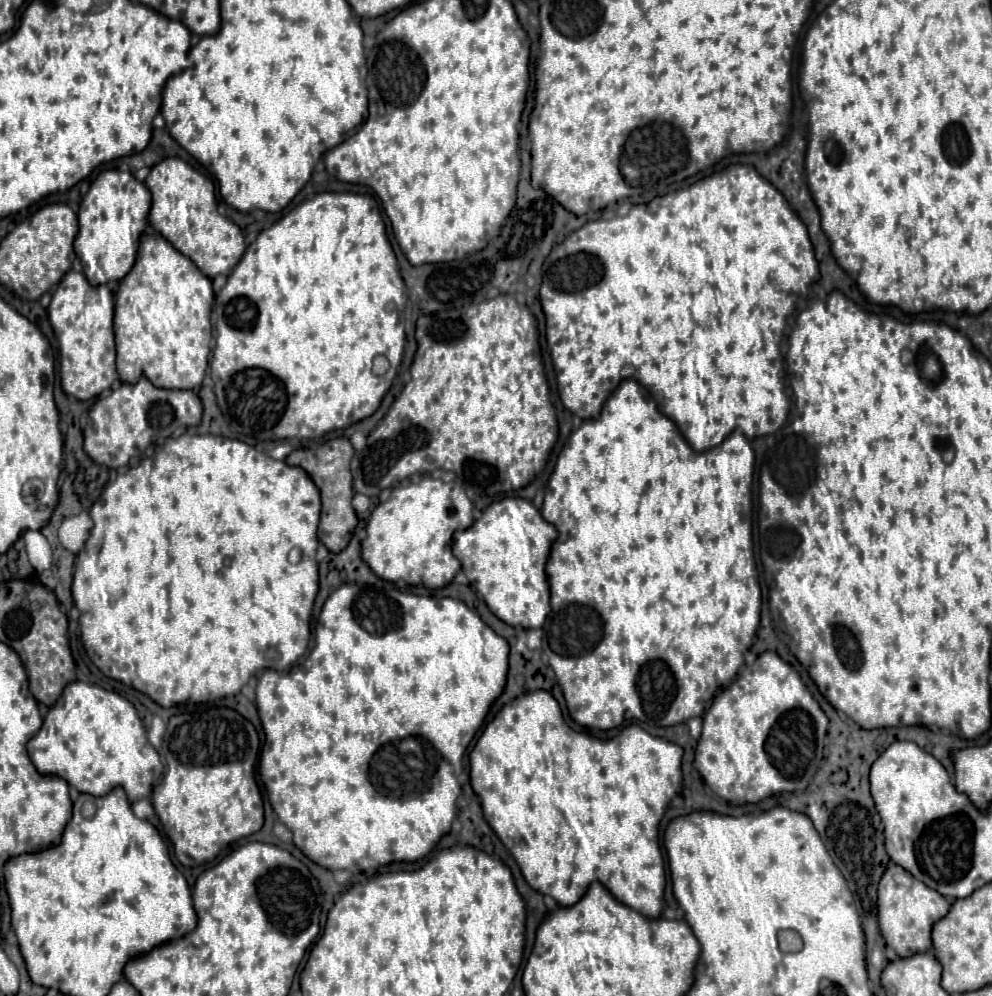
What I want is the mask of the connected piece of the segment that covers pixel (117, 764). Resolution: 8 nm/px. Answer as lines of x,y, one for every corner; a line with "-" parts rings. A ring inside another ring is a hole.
82,681
64,689
58,703
48,711
42,729
30,739
28,751
42,775
56,775
78,793
96,797
122,787
130,803
150,797
156,779
164,773
160,755
148,743
134,705
118,693

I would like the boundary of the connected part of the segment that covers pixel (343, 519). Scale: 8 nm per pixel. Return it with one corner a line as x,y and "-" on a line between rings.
346,437
326,441
318,449
292,451
286,457
286,463
302,467
312,477
312,481
316,483
316,487
322,493
322,517
320,517
320,527
318,527
318,539
332,553
340,553
346,549
346,545
350,543
352,533
358,525
358,517
356,517
356,511
352,507
352,497
354,497
352,475
350,475
352,457
354,457
354,447

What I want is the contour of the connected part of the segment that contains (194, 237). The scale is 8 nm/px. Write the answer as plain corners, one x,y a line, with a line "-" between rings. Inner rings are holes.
168,157
152,167
146,187
152,193
148,221
154,231
170,241
182,255
190,257
206,277
214,279
216,275
230,275
240,261
240,255
244,255
246,241
238,225
218,213
212,179
198,173
186,161

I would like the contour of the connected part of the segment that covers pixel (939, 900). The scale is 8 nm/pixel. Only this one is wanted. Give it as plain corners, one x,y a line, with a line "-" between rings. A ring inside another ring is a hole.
890,863
886,873
880,879
878,887
878,923
880,933
888,947
892,947
900,957
912,957
916,953
924,953
932,947
932,927
946,917
950,911
950,901
942,897
938,891
932,891
916,877
908,875
896,863

